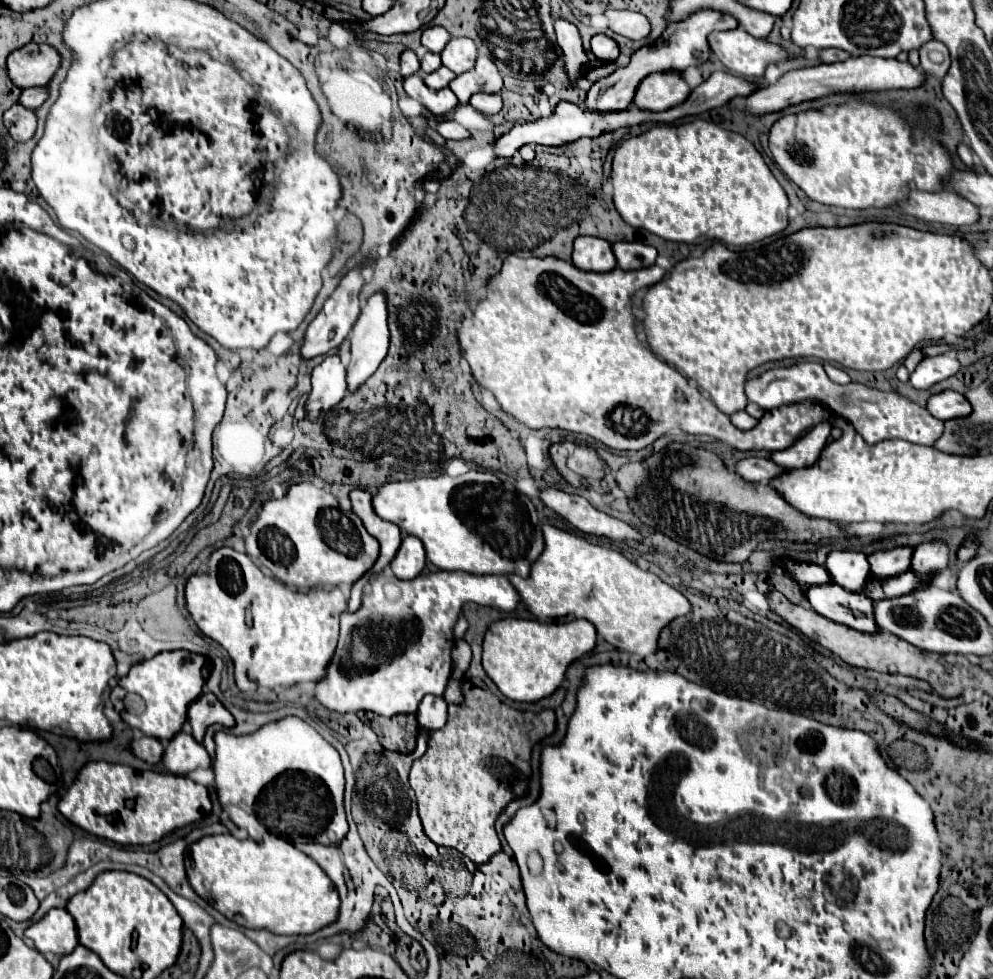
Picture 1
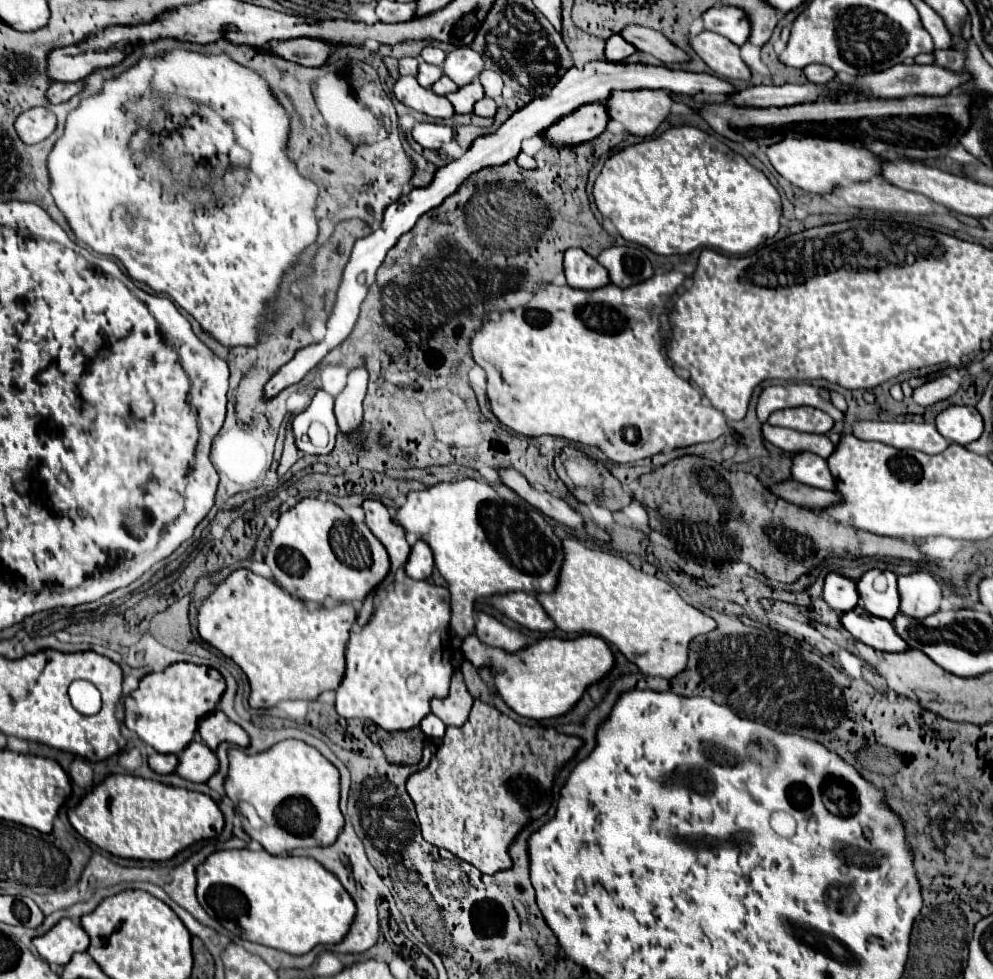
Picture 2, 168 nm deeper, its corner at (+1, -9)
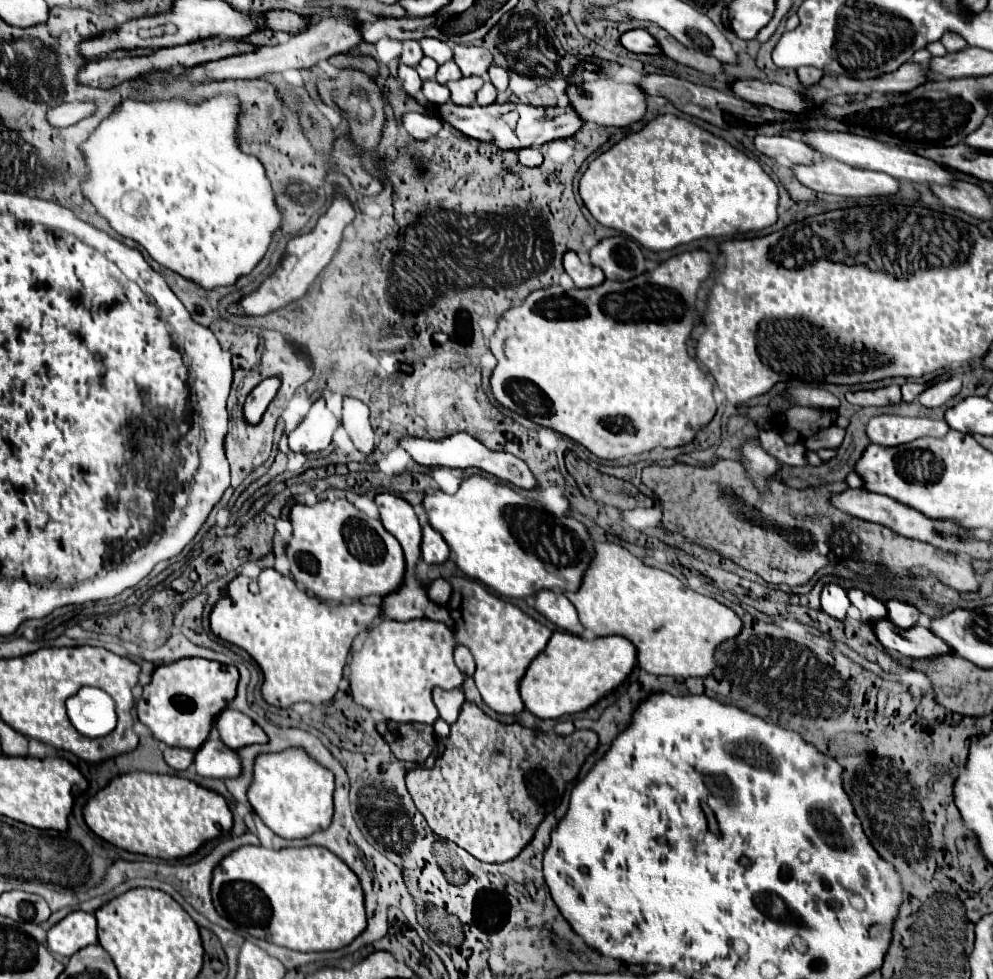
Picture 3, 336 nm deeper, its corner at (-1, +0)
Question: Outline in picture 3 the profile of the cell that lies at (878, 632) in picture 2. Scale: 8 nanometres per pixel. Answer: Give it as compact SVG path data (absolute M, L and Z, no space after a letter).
M888 617L882 621L872 623L876 639L892 653L910 657L910 659L926 659L950 653L950 647L930 633L926 627L910 627L910 629L898 629Z

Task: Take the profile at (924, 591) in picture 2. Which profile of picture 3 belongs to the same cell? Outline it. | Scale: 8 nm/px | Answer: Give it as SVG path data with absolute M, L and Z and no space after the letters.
M888 599L886 603L888 607L888 617L894 625L902 627L902 629L908 629L908 627L914 627L918 617L920 617L920 609L910 603L910 601L904 601L904 599Z

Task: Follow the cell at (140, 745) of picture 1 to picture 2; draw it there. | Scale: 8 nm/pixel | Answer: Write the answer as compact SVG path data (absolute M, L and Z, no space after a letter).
M150 754L148 764L158 774L172 774L178 766L178 756L176 754Z

